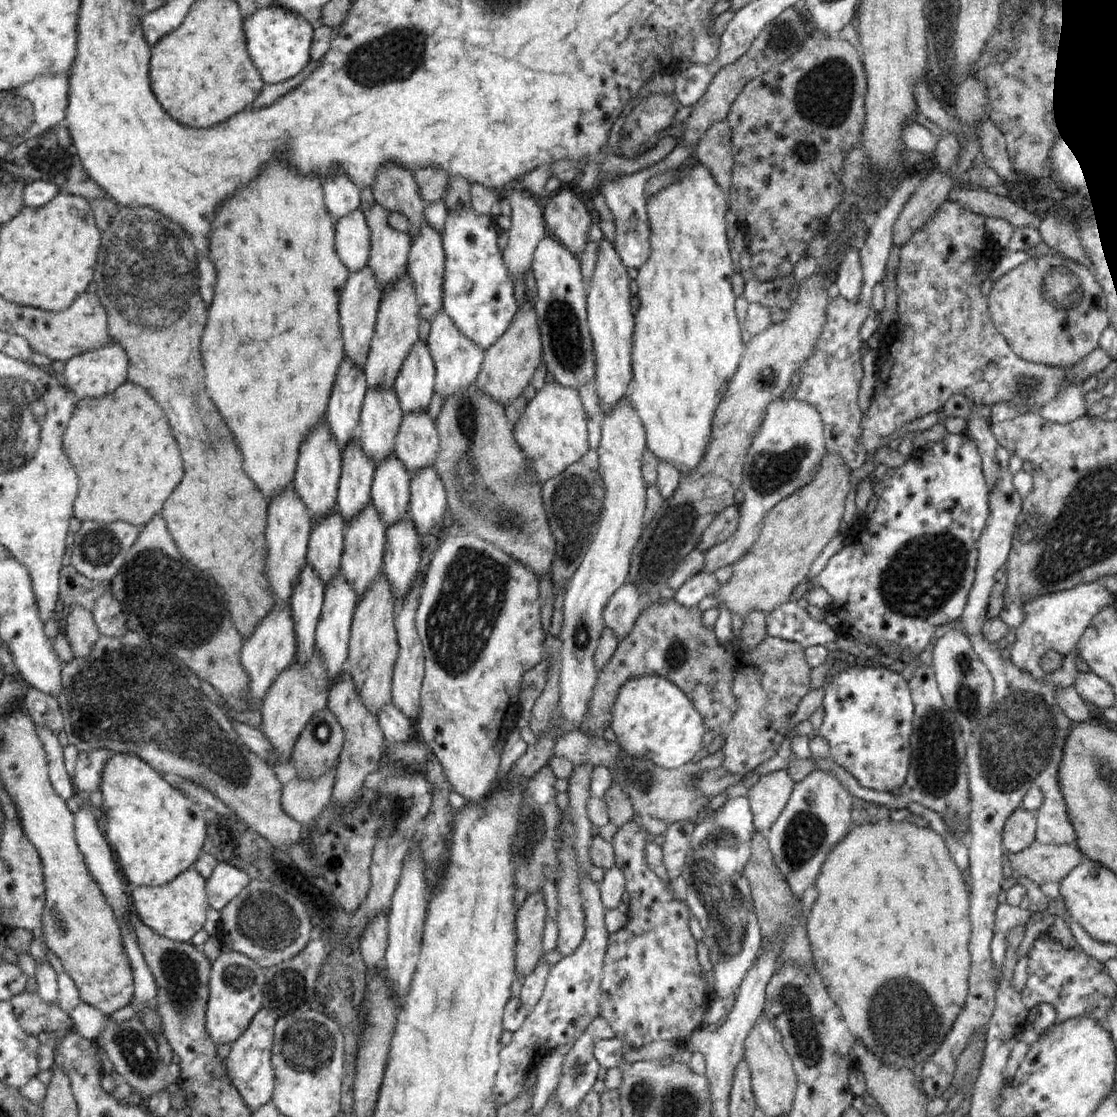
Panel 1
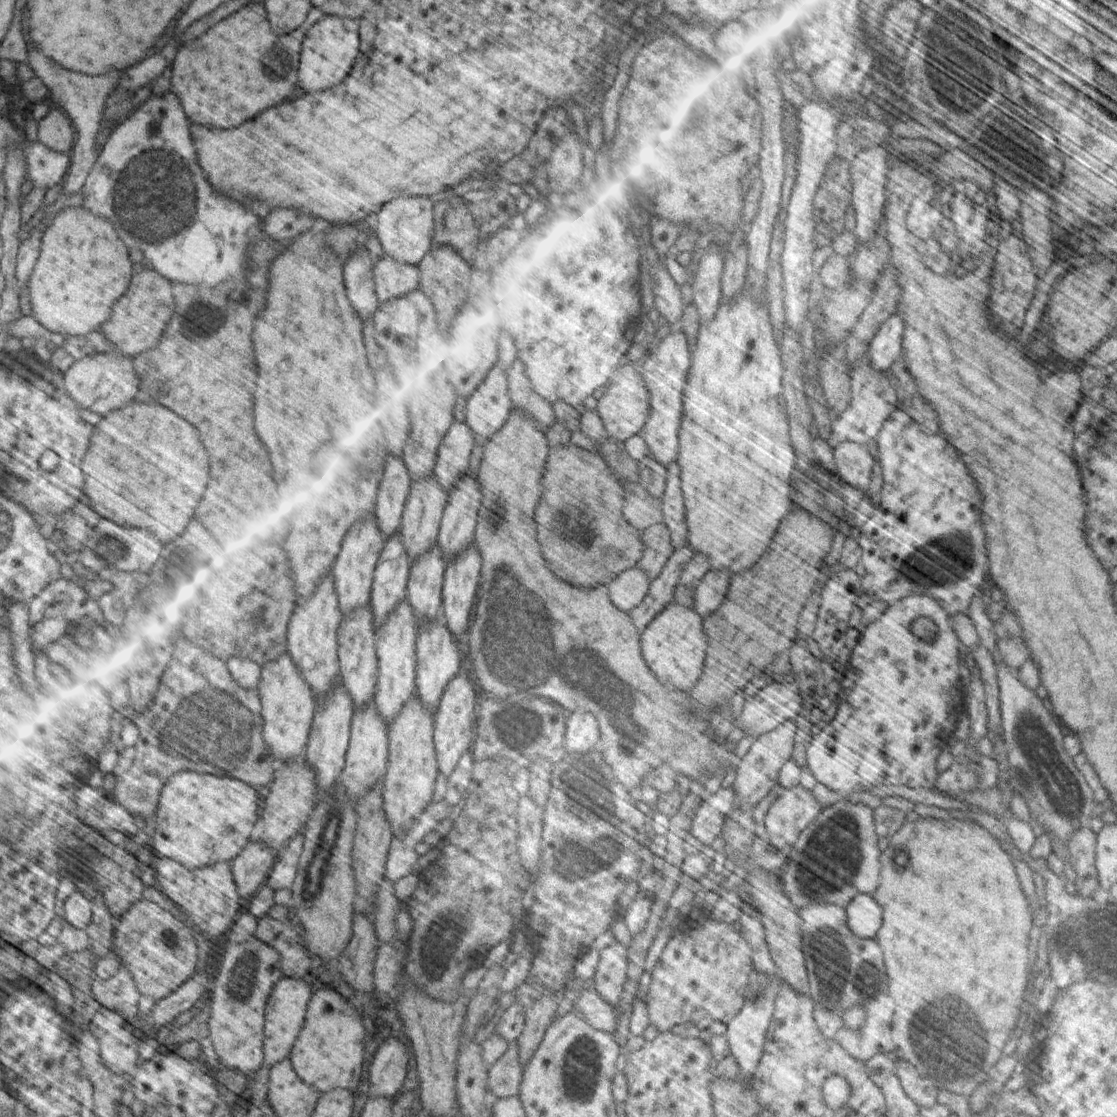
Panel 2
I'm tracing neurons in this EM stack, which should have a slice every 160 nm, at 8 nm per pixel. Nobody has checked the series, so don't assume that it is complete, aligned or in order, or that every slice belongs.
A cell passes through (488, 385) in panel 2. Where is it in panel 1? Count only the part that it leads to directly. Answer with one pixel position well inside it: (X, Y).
(458, 360)

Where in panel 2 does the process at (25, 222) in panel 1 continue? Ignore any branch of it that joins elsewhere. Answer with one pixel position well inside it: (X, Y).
(84, 267)

